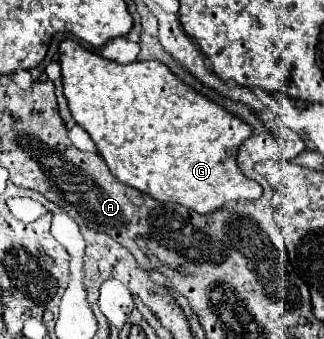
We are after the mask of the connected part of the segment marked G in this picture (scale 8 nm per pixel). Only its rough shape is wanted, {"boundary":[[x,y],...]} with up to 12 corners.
{"boundary":[[59,44],[111,174],[215,212],[257,200],[251,126],[165,64]]}

